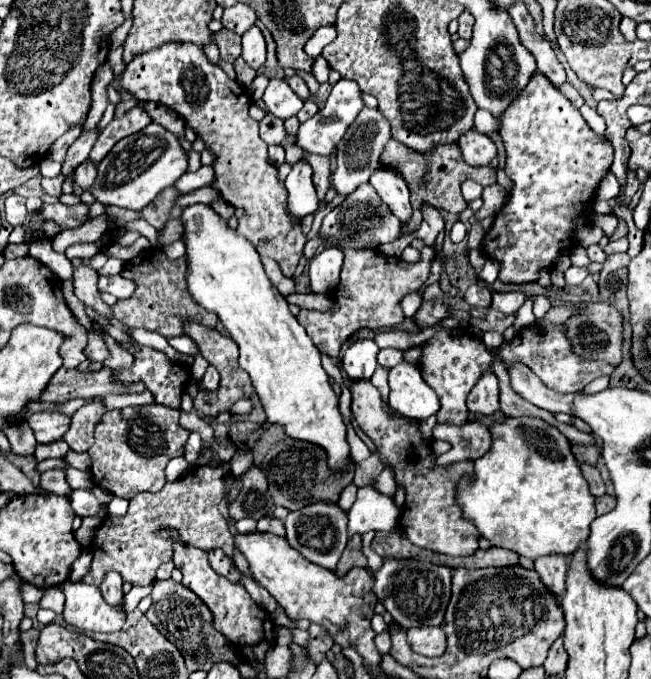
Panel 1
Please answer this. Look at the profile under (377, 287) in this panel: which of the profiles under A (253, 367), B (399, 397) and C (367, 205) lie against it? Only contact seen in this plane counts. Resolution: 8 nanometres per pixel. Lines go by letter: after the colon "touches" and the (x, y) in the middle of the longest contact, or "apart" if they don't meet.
A: touches (308, 335)
B: apart
C: touches (356, 247)

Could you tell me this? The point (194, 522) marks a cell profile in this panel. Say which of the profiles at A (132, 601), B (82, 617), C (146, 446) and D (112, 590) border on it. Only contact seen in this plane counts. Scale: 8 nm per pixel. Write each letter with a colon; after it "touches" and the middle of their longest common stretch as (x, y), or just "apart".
A: touches (143, 586)
B: touches (89, 583)
C: touches (148, 491)
D: touches (112, 570)

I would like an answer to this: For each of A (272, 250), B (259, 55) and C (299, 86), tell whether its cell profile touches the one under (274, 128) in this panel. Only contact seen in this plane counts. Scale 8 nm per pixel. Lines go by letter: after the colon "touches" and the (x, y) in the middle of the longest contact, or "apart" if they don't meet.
A: touches (259, 135)
B: apart
C: apart

